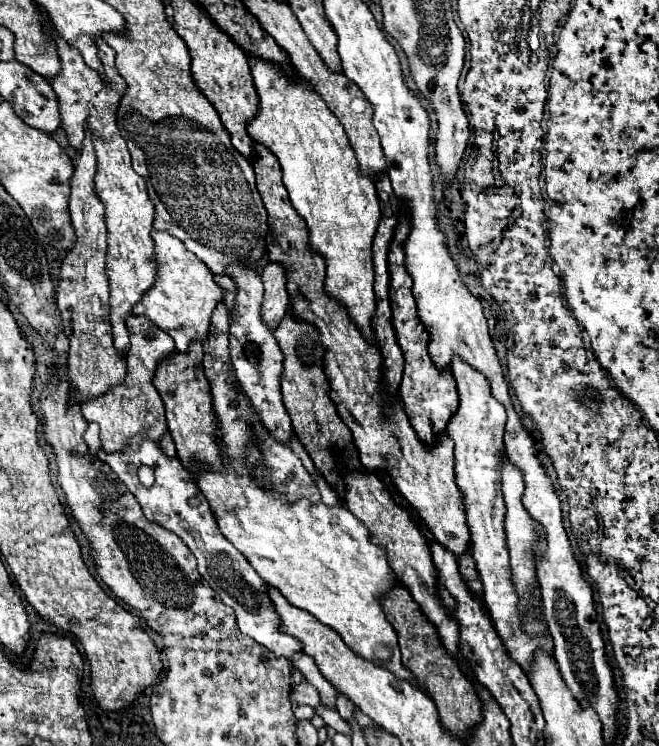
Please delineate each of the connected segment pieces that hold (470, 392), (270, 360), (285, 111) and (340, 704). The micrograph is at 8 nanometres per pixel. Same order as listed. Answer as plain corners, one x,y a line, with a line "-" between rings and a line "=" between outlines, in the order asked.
453,356
451,370
457,382
459,392
459,408
451,416
447,434
455,442
455,478
459,492
463,496
463,506
467,514
467,524
473,542
473,558
477,562
477,570
485,590
485,604
495,624
497,634
503,640
509,656
529,672
529,662
537,648
547,648
551,652
553,642
549,636
545,638
529,638
521,632
521,618
517,614
517,596
511,582
509,568
509,548
505,542
505,502
501,494
501,472
499,472
499,452
503,450
503,432
505,432
505,408
491,394
487,378
465,364
459,356
=
233,264
227,268
227,274
237,282
239,292
237,292
237,318
231,320
231,362
235,368
235,378
241,386
241,390
249,396
255,412
263,420
263,426
275,434
275,440
289,444
289,438
293,434
291,428
291,418
285,412
283,400
281,400
281,386
279,386
279,376
283,370
283,354
273,338
273,330
263,322
261,314
261,304
263,304
263,282
257,272
=
247,54
247,62
259,96
257,116
249,122
247,132
253,140
265,144
281,164
289,200
297,214
307,222
311,250
325,258
325,294
347,308
351,322
365,342
377,346
371,328
375,314
371,246
381,220
375,184
369,176
359,172
353,148
339,118
329,110
305,76
297,70
295,74
287,74
279,64
271,64
251,54
=
339,694
339,698
337,698
337,712
343,716
343,720
351,720
353,718
353,702

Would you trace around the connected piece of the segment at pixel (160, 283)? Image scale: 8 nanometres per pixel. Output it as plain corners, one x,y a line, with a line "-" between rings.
151,232
155,240
155,258
159,276
153,288
149,288
135,304
133,314
135,316
147,316
157,328
167,332
175,340
177,352
187,352
189,342
199,340
207,342
209,338
209,326
211,326
211,314
217,308
219,302
225,298
225,288
221,288
215,282
215,276
203,264
199,258
195,258
187,248
183,248
183,242
165,234
165,232

